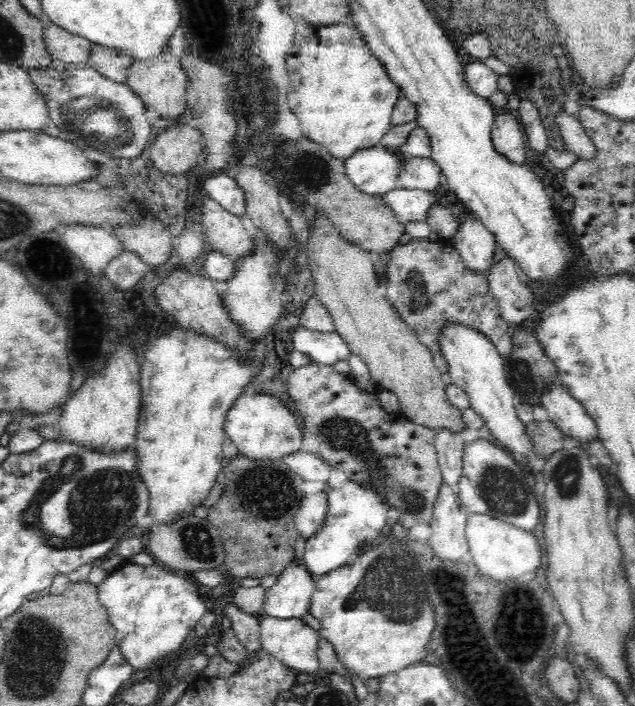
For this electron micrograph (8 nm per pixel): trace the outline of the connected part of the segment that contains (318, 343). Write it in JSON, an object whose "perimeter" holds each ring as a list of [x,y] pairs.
{"perimeter":[[[298,325],[291,341],[294,349],[320,365],[333,366],[339,360],[346,361],[351,354],[348,345],[335,331],[317,332]]]}

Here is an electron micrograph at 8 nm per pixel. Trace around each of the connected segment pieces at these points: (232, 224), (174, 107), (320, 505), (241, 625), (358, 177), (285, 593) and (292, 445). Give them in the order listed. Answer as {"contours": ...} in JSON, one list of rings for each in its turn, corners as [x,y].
{"contours":[[[[204,197],[200,202],[204,239],[212,250],[224,254],[231,261],[246,257],[252,250],[252,235],[244,229],[237,215],[226,211],[218,201]]],[[[166,42],[162,53],[148,60],[131,60],[125,82],[145,106],[154,109],[163,118],[174,120],[188,106],[186,95],[187,76],[180,63],[180,58],[172,55],[171,46]]],[[[326,490],[302,494],[301,502],[298,504],[298,512],[296,512],[293,520],[300,539],[310,538],[320,528],[326,510],[328,510]]],[[[233,594],[230,597],[230,599],[227,599],[226,603],[223,606],[223,609],[225,611],[226,616],[231,620],[231,628],[234,629],[235,635],[237,636],[238,640],[242,642],[242,644],[245,646],[245,648],[249,652],[254,652],[254,650],[258,650],[258,648],[261,648],[260,644],[260,625],[258,619],[254,617],[253,614],[246,614],[245,612],[242,612],[231,599],[233,597]]],[[[372,146],[370,148],[356,150],[352,156],[344,158],[346,177],[350,179],[358,190],[369,195],[382,195],[398,187],[398,168],[402,159],[398,153],[388,150],[386,147]]],[[[294,560],[276,576],[275,584],[265,590],[263,610],[266,616],[302,619],[308,613],[316,584],[316,579],[307,572],[305,562]]],[[[242,393],[227,410],[224,431],[240,453],[256,460],[280,460],[290,456],[302,448],[304,437],[304,432],[285,403],[272,394],[264,393],[248,396]]]]}

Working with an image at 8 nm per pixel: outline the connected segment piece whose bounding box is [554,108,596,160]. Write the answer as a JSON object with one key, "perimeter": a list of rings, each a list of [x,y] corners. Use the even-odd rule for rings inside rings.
{"perimeter":[[[560,108],[554,116],[555,125],[558,124],[560,134],[565,142],[565,149],[574,152],[577,158],[592,158],[596,154],[596,147],[592,139],[588,138],[579,119],[570,114],[566,108]]]}

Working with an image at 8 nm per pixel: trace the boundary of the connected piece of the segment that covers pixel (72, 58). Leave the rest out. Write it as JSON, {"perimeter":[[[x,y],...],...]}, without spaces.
{"perimeter":[[[45,22],[43,31],[46,48],[48,48],[53,59],[68,64],[87,62],[90,41],[75,34],[70,34],[67,30],[50,22]]]}

